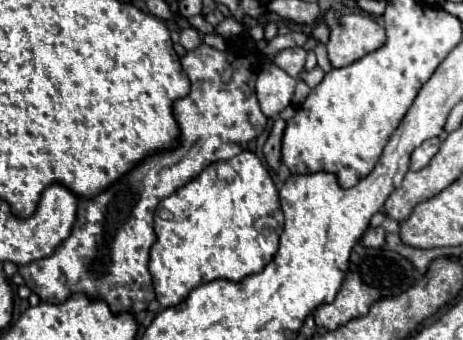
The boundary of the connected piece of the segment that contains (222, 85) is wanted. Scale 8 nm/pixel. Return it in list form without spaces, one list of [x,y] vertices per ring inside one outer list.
[[[250,41],[248,47],[240,47],[234,51],[218,51],[212,47],[198,47],[194,51],[188,51],[186,57],[182,57],[184,73],[192,81],[192,91],[188,97],[178,99],[174,103],[174,117],[180,125],[180,145],[172,151],[146,157],[138,167],[134,167],[130,173],[126,173],[120,181],[116,181],[110,189],[100,193],[94,199],[78,199],[78,213],[72,227],[72,235],[62,241],[62,245],[54,251],[54,255],[32,261],[24,267],[18,267],[18,273],[22,273],[26,287],[40,297],[44,303],[64,303],[68,295],[84,293],[92,301],[104,301],[112,313],[140,313],[148,307],[148,303],[154,299],[154,287],[152,277],[148,271],[148,253],[152,243],[156,241],[154,235],[154,211],[158,203],[172,195],[176,189],[192,181],[200,171],[216,161],[228,161],[240,151],[248,147],[248,141],[256,139],[264,127],[266,127],[266,115],[260,111],[254,81],[256,81],[256,65],[258,55],[252,53],[254,43]]]

